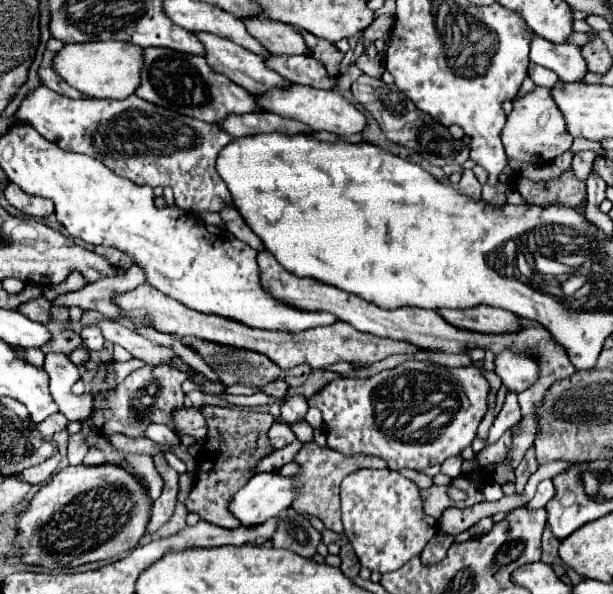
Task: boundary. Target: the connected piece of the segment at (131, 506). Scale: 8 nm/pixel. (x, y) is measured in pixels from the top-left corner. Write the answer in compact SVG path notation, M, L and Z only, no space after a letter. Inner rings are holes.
M117 464L67 466L43 486L21 514L17 556L25 564L75 568L135 548L147 532L153 500L131 472Z

